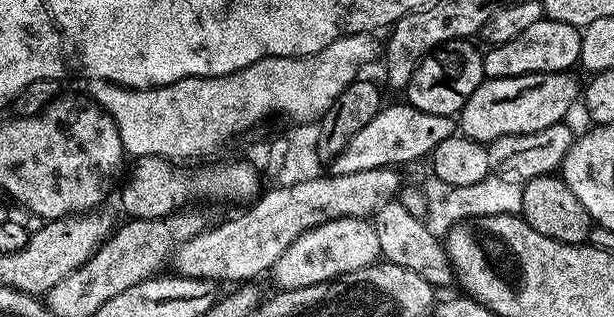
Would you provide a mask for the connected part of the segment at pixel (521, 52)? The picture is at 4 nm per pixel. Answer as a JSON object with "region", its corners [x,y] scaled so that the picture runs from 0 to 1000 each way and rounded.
{"region":[[[884,57],[873,79],[853,91],[847,117],[834,117],[826,136],[808,136],[785,177],[785,230],[790,246],[847,243],[866,230],[893,230],[894,224],[928,224],[933,199],[948,183],[948,98],[932,79],[919,79],[919,66],[899,66]]]}

